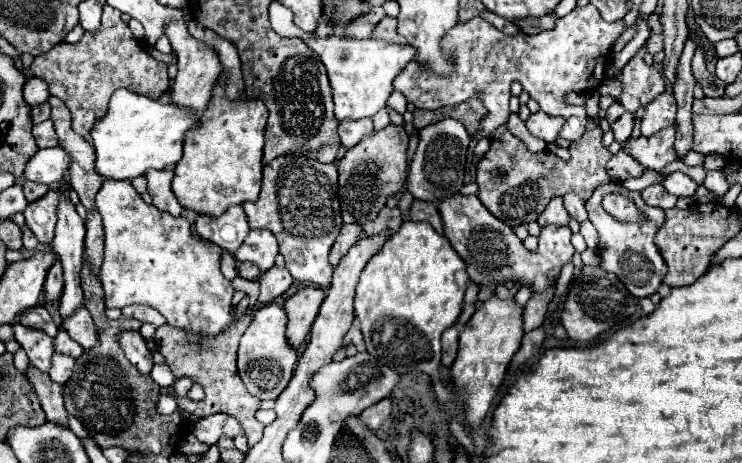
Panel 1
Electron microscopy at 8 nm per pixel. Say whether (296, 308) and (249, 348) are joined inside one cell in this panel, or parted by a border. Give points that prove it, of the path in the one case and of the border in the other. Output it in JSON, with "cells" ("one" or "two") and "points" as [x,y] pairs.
{"cells":"two","points":[[284,307],[285,312],[288,316],[286,333],[289,342],[291,342],[291,344],[297,349]]}

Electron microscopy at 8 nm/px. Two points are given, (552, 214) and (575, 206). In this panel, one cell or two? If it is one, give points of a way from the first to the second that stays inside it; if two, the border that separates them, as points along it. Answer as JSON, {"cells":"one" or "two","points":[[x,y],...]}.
{"cells":"two","points":[[563,197],[565,208],[567,209],[567,212],[570,214],[570,216]]}

